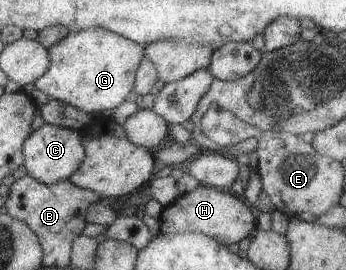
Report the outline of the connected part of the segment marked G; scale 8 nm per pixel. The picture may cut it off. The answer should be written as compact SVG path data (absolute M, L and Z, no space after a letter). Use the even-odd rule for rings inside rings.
M102 27L69 32L47 50L50 64L33 86L87 113L116 108L132 93L135 72L145 56L143 47Z

